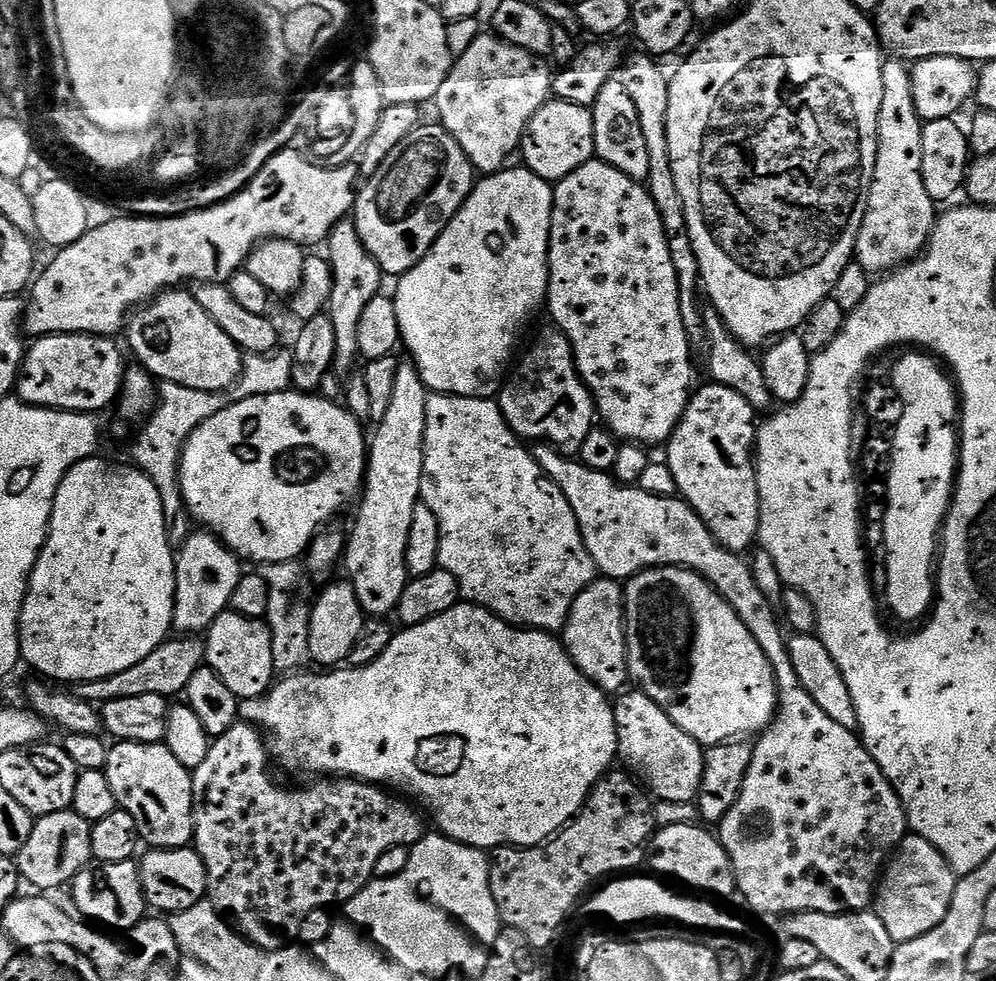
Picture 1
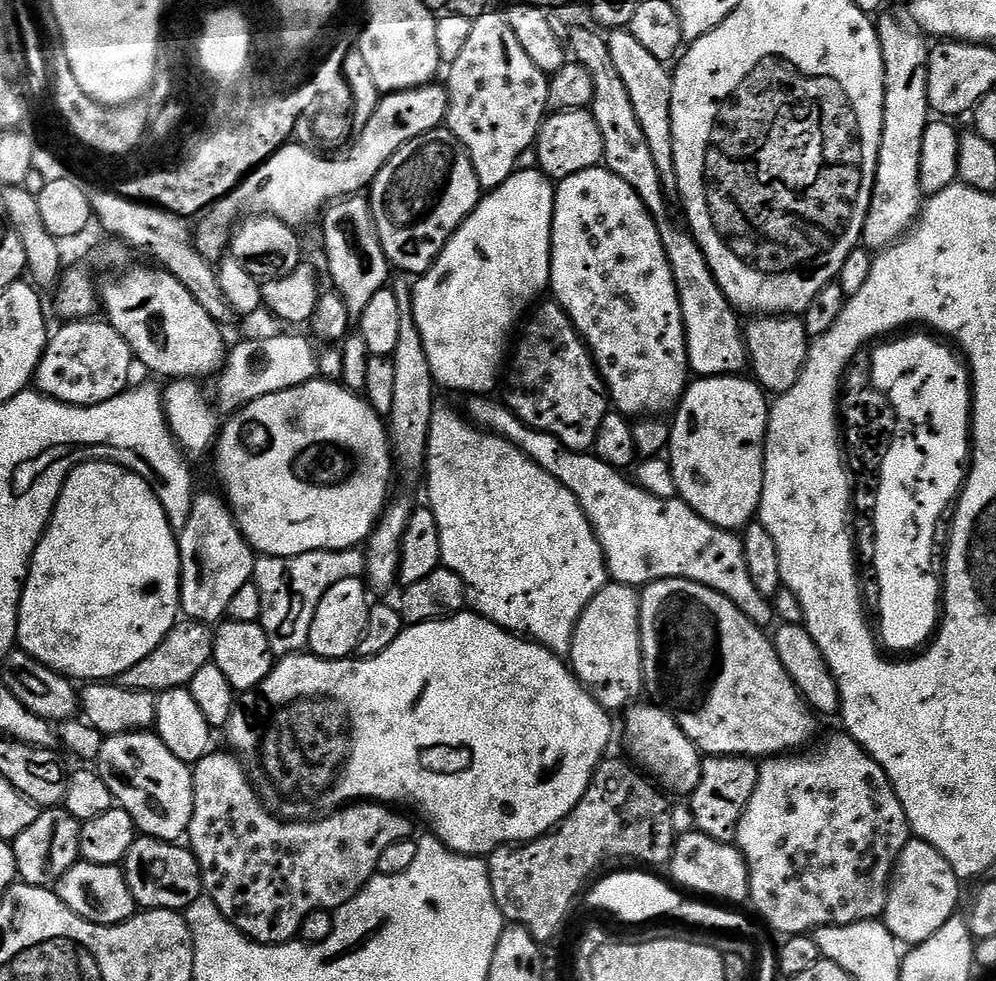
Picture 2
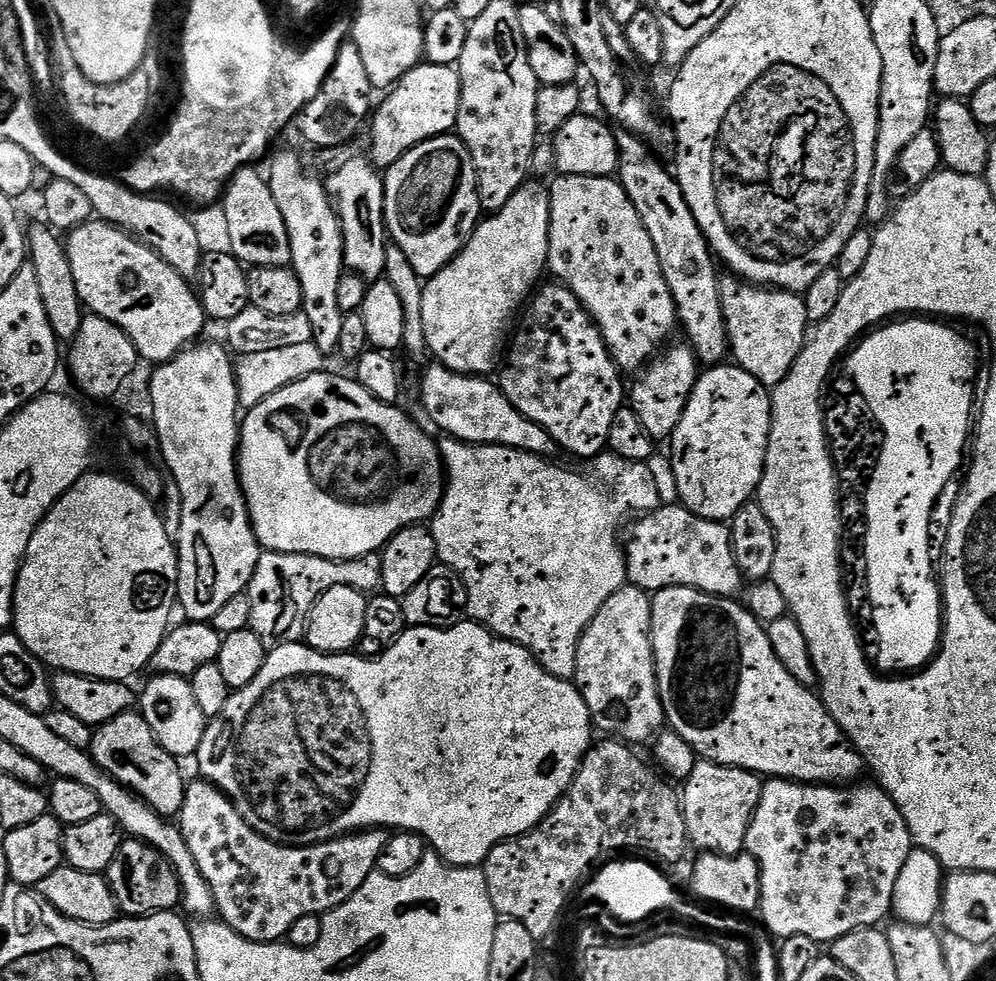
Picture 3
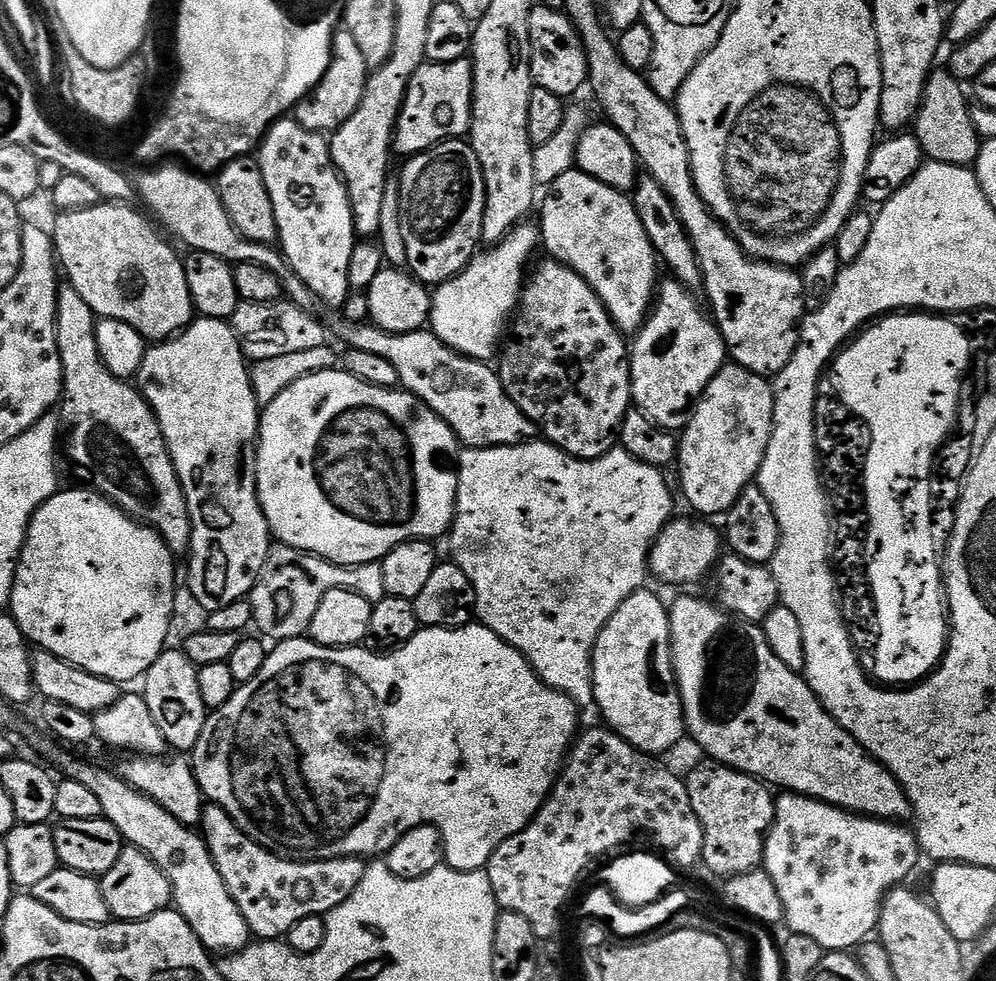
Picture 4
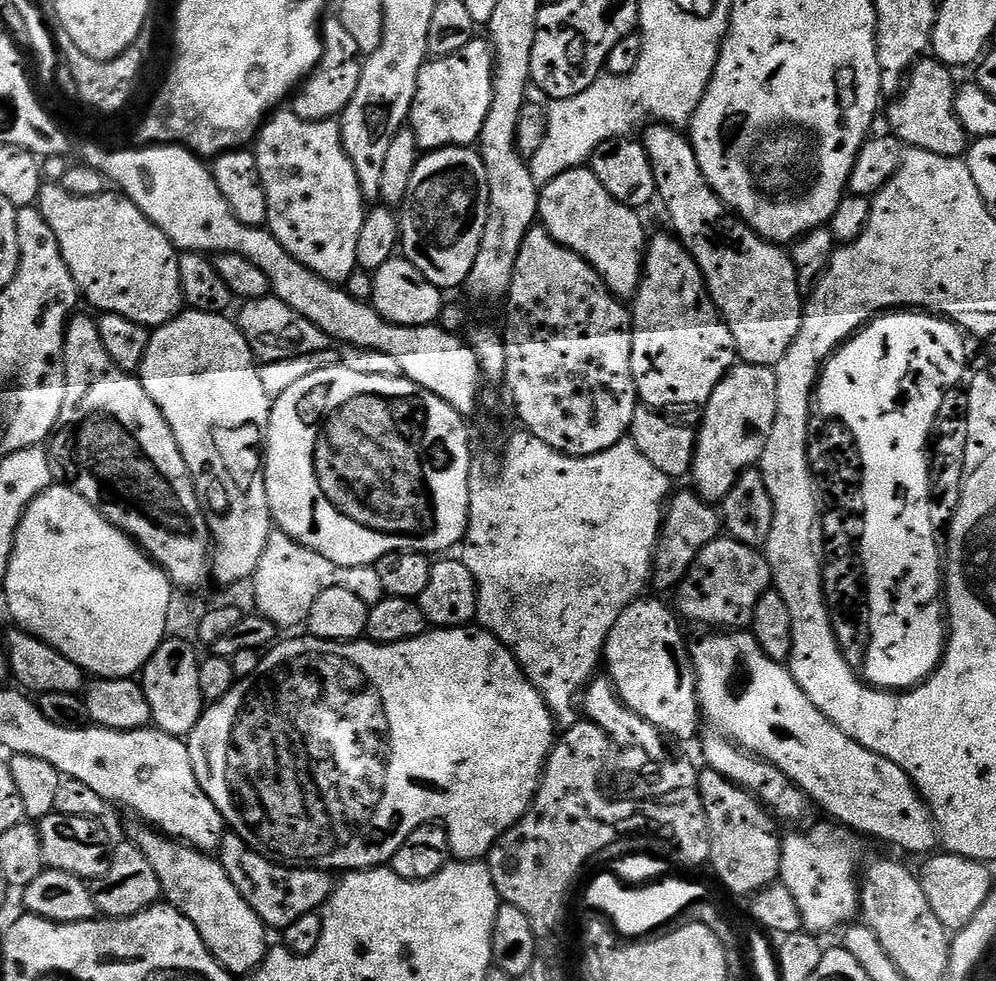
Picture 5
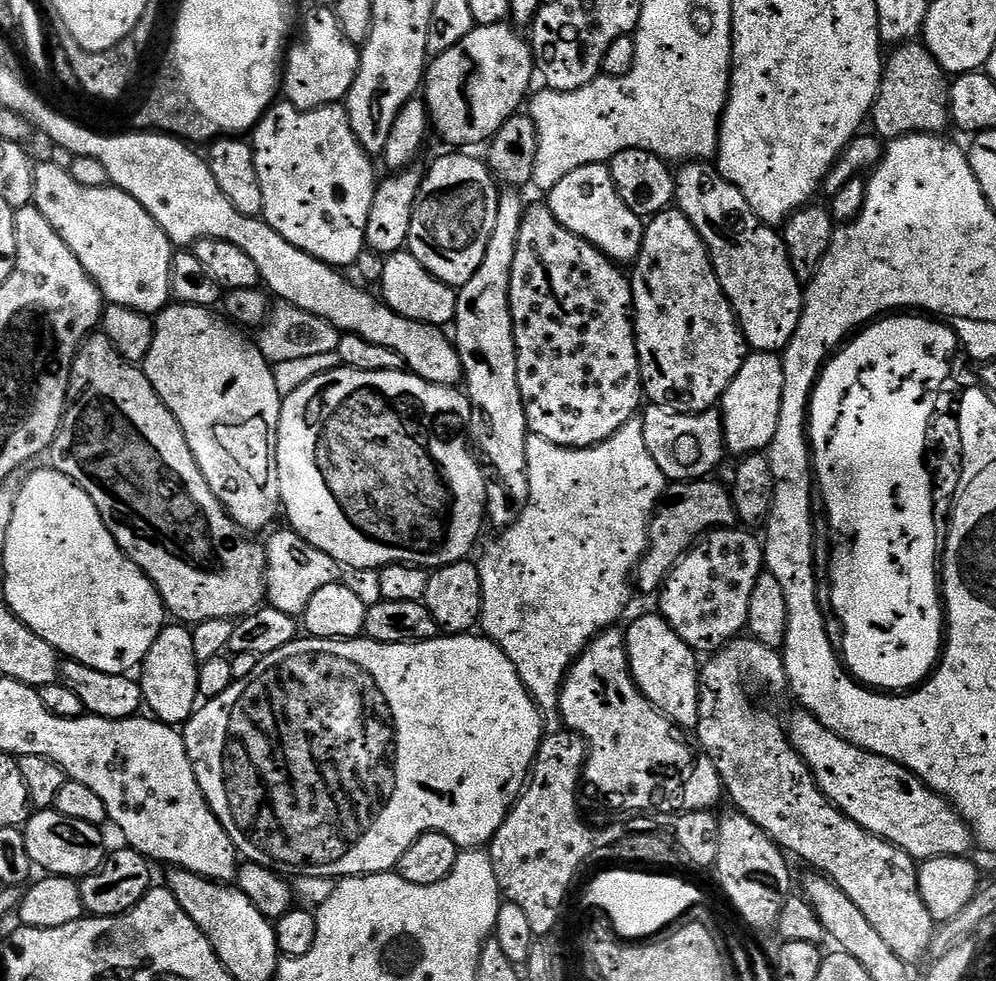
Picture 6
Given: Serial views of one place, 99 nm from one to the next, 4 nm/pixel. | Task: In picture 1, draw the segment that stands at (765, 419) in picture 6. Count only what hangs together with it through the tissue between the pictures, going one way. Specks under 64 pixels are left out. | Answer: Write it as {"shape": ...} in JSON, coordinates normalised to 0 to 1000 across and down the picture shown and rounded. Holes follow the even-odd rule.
{"shape":[[[714,389],[708,391],[708,396],[700,394],[696,399],[687,425],[669,451],[670,456],[675,456],[669,472],[679,492],[679,502],[702,524],[705,532],[709,532],[720,552],[729,561],[747,565],[754,555],[760,554],[763,545],[763,505],[757,472],[761,420],[745,402],[741,402],[741,398]]]}

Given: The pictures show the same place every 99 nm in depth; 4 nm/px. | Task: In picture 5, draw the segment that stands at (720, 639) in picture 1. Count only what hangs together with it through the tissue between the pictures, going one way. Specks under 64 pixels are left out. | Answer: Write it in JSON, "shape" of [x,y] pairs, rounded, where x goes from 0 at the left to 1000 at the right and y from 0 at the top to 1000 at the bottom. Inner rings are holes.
{"shape":[[[719,642],[714,646],[707,646],[703,653],[693,661],[695,670],[695,681],[699,684],[699,709],[703,714],[703,724],[708,735],[715,737],[714,741],[722,746],[724,750],[731,751],[735,757],[743,762],[748,762],[754,767],[756,771],[763,771],[766,775],[773,776],[777,781],[781,781],[781,785],[785,785],[785,789],[789,789],[789,793],[793,793],[801,800],[804,805],[811,810],[812,817],[816,821],[819,820],[823,824],[828,824],[832,828],[834,835],[840,841],[848,844],[854,844],[860,850],[866,850],[868,853],[881,852],[884,856],[889,856],[892,860],[901,860],[908,869],[928,869],[932,871],[937,867],[936,864],[942,860],[942,845],[940,837],[936,835],[936,827],[928,819],[928,814],[924,811],[924,807],[916,799],[916,795],[910,789],[910,785],[906,785],[906,781],[898,781],[898,777],[894,777],[894,773],[886,773],[882,769],[878,769],[873,765],[869,765],[869,760],[865,760],[861,756],[857,756],[845,744],[841,744],[841,740],[837,740],[837,736],[833,736],[833,732],[829,732],[829,728],[825,728],[825,724],[821,724],[821,720],[817,720],[817,716],[813,716],[813,712],[809,712],[809,707],[805,703],[805,699],[801,699],[801,695],[797,695],[795,686],[782,673],[774,673],[765,663],[765,659],[761,659],[761,654],[756,650],[754,643],[751,642]]]}

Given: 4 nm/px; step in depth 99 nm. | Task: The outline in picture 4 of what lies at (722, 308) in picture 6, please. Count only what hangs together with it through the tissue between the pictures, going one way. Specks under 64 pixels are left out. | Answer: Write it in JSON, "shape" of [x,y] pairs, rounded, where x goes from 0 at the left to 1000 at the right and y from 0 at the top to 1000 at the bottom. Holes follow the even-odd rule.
{"shape":[[[671,283],[668,290],[666,286],[657,303],[651,325],[647,327],[647,333],[638,339],[633,351],[635,410],[638,419],[649,422],[653,430],[672,438],[686,437],[699,409],[732,366],[731,355],[727,352],[722,334],[713,325],[712,319],[706,313],[703,315],[699,311],[699,306],[695,302],[698,301],[682,285]]]}

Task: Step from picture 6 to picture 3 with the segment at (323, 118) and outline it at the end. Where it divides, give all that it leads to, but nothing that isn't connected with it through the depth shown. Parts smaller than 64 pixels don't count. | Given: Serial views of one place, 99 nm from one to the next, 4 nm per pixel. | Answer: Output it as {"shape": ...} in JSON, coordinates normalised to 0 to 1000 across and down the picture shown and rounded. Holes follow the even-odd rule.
{"shape":[[[281,155],[272,160],[273,168],[267,171],[267,182],[287,222],[287,234],[291,239],[291,272],[303,287],[304,320],[311,326],[314,336],[313,350],[326,361],[336,360],[339,344],[343,341],[343,328],[347,319],[339,312],[339,287],[345,282],[345,248],[341,223],[337,221],[334,201],[330,200],[324,182],[312,179],[305,172],[297,155]]]}

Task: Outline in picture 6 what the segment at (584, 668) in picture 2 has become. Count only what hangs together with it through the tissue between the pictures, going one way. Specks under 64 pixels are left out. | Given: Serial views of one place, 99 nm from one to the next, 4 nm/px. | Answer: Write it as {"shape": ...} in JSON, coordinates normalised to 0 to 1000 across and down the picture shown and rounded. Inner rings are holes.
{"shape":[[[662,626],[643,628],[627,644],[631,682],[641,703],[660,726],[671,731],[680,743],[698,744],[703,723],[703,683],[700,666],[695,664]]]}

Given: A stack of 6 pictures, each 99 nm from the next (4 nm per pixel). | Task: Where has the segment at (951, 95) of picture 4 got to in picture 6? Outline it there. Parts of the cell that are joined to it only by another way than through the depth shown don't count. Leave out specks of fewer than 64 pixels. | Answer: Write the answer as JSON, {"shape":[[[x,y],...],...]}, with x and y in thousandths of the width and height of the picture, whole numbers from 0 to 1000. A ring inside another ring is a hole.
{"shape":[[[909,43],[891,54],[888,76],[884,80],[884,94],[873,115],[879,138],[889,144],[904,139],[939,139],[954,126],[952,96],[954,77],[924,43]]]}

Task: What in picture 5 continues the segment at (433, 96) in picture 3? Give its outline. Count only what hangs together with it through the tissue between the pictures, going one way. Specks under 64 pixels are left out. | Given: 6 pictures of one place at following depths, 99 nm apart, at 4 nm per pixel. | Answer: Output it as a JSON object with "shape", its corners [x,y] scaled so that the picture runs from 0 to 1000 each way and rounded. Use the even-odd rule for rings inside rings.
{"shape":[[[489,40],[473,41],[463,53],[455,57],[439,57],[431,60],[420,75],[420,92],[416,96],[412,129],[420,141],[423,152],[457,151],[474,149],[481,144],[488,116],[492,116],[492,106],[496,100],[496,54]]]}

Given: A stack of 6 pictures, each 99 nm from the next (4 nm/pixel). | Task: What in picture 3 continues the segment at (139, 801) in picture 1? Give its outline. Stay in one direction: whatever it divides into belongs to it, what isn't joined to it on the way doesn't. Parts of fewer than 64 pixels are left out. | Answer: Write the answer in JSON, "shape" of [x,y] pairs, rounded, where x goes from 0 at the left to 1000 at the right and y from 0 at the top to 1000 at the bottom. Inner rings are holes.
{"shape":[[[140,725],[123,726],[110,736],[99,739],[95,743],[92,751],[92,761],[90,770],[95,775],[98,782],[108,790],[115,793],[124,803],[131,807],[136,807],[142,815],[146,815],[160,832],[173,834],[180,829],[185,821],[185,804],[187,794],[181,788],[178,772],[172,771],[167,764],[155,752],[151,740],[146,736],[144,729]]]}

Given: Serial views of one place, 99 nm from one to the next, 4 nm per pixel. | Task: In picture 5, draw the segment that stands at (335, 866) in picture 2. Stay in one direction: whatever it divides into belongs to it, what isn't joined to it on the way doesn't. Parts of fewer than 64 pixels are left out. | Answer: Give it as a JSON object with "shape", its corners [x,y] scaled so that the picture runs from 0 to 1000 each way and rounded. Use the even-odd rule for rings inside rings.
{"shape":[[[232,846],[225,849],[219,865],[219,876],[227,891],[231,891],[231,899],[235,899],[239,911],[247,915],[251,928],[259,932],[269,948],[283,948],[291,944],[291,940],[303,936],[303,932],[321,930],[335,908],[332,888],[324,885],[298,885],[284,879],[268,877]]]}

